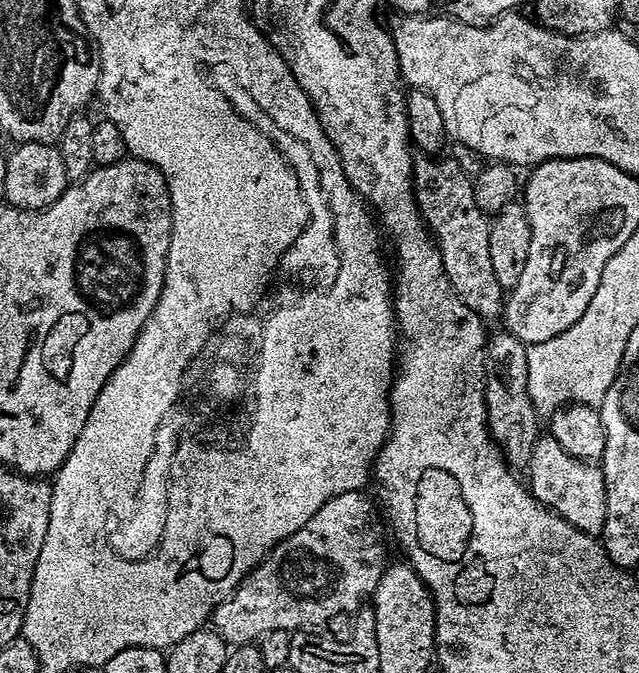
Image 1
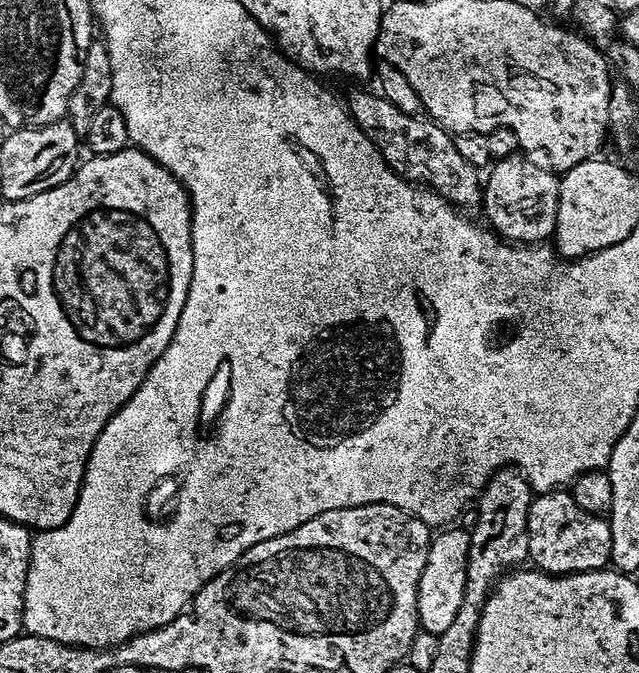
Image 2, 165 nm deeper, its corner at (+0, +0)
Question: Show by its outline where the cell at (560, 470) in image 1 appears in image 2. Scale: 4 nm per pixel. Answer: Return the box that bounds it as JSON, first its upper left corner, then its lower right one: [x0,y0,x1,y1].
[528,490,612,576]

